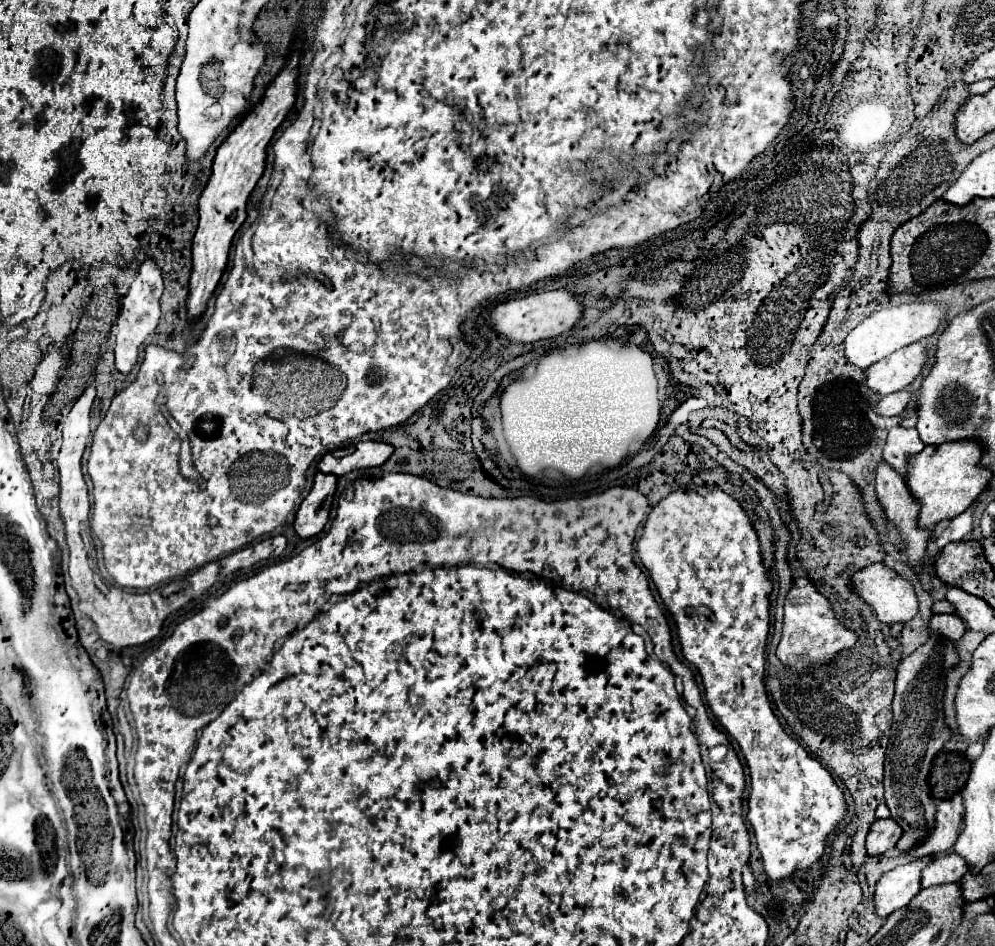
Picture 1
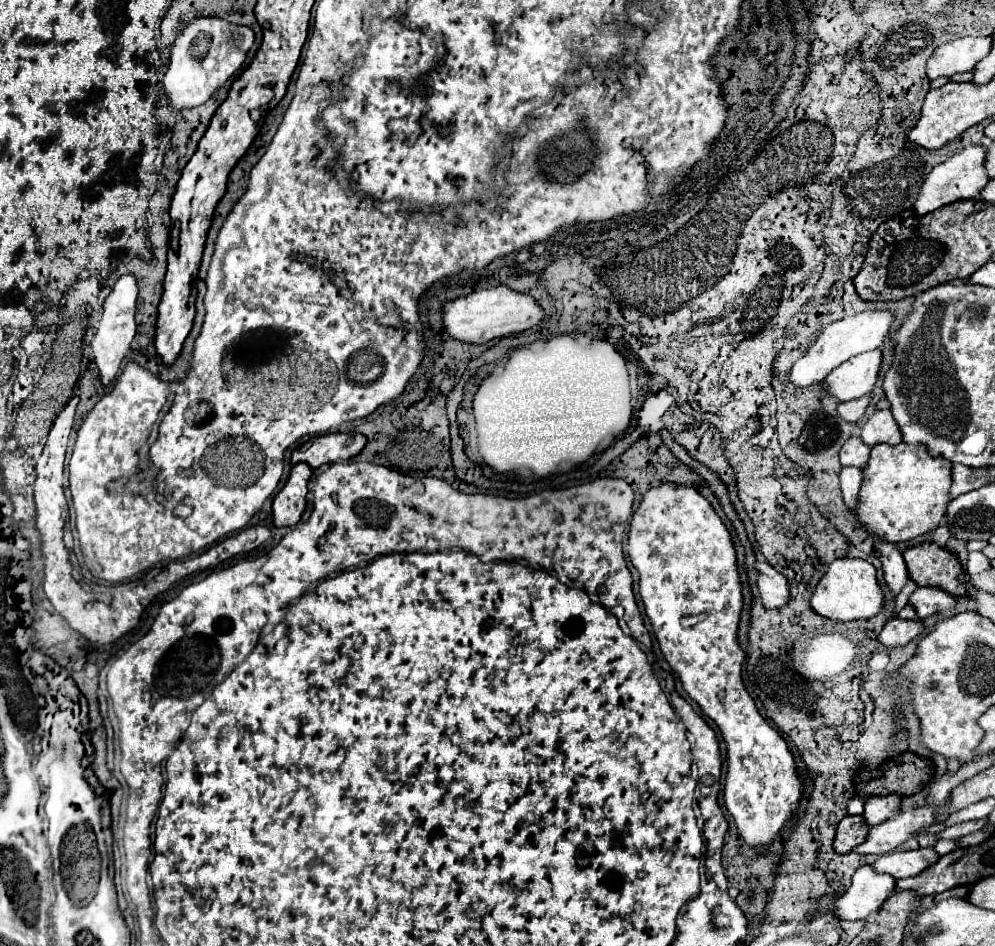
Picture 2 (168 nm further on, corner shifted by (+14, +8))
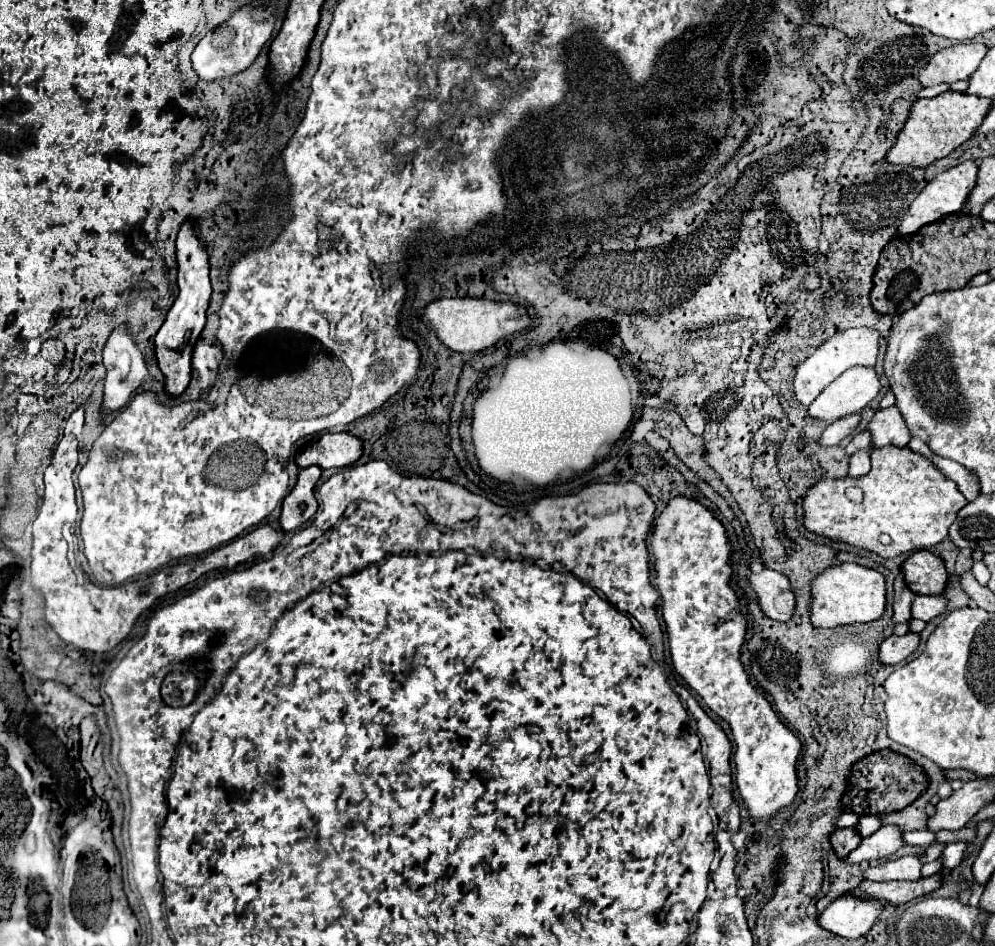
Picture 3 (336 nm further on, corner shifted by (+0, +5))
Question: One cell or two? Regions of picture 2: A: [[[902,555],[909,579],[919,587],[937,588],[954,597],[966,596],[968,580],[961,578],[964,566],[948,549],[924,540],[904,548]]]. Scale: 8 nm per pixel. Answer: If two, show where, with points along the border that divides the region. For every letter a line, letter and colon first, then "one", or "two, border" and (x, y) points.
A: one

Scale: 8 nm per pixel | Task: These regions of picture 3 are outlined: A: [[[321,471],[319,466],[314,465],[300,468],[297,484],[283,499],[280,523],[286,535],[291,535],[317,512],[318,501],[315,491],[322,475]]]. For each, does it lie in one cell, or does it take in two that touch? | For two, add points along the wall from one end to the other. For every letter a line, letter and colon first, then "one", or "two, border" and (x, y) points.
A: one

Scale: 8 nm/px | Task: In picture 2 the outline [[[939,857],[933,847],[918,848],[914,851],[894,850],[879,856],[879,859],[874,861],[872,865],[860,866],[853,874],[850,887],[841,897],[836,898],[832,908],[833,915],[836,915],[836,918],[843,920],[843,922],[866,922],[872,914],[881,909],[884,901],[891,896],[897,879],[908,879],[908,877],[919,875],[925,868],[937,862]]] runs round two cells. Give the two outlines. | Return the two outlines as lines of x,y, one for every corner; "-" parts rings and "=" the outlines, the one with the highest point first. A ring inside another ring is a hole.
933,847
918,848
908,851
892,851
872,863
875,872
887,873
897,879
908,879
919,875
925,868
931,866
939,859
=
863,865
855,870
850,887
836,898
833,915
843,922
866,922
895,889
895,879
887,873
877,873
872,865

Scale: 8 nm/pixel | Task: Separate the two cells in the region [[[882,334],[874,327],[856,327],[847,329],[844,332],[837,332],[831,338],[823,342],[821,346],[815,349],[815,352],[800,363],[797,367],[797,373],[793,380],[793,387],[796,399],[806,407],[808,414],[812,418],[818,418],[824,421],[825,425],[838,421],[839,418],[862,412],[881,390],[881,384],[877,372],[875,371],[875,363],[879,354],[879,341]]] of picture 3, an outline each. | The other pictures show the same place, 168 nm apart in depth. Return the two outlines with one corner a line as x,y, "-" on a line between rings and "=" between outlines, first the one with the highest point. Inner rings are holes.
856,327
835,333
797,367
793,380
796,399
808,407
815,398
818,398
823,389
839,378
847,369
853,366
875,366
880,339
882,339
882,334
874,327
=
853,366
821,391
808,406
808,414
828,425
849,414
860,413
878,396
879,382
874,366

